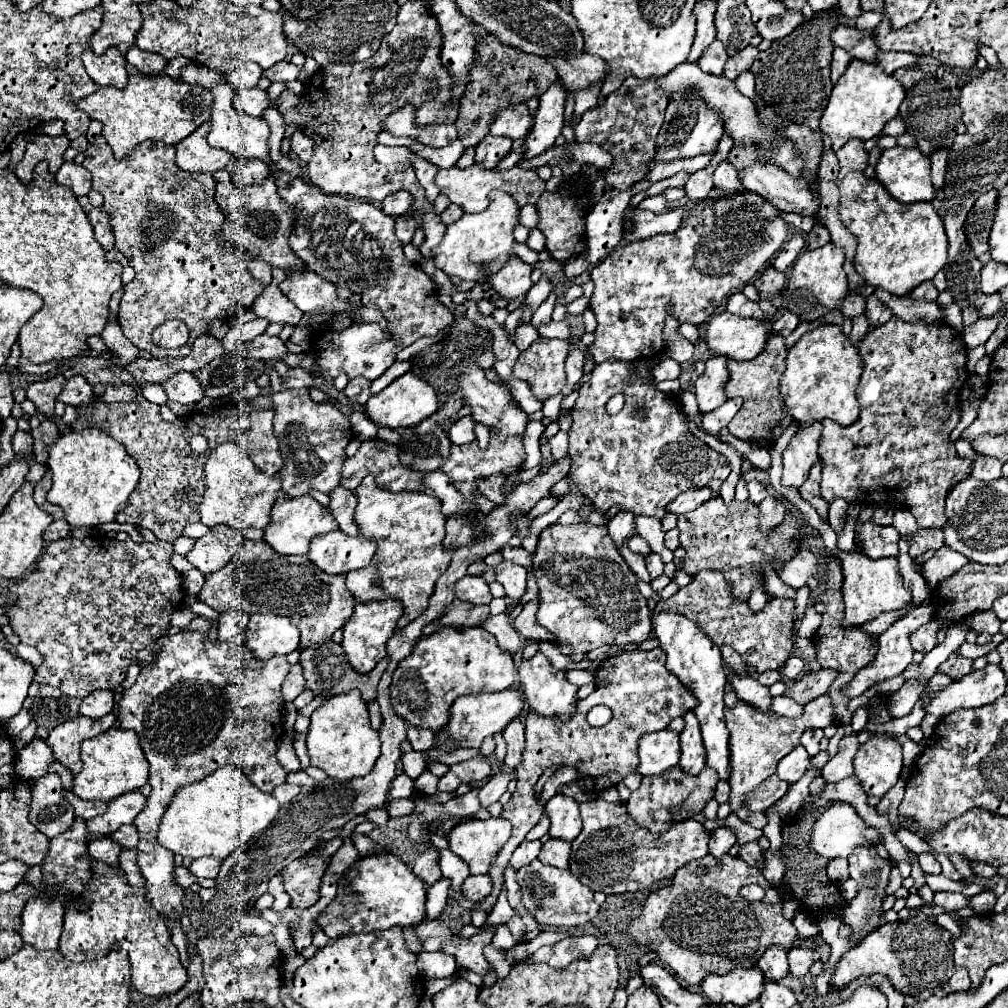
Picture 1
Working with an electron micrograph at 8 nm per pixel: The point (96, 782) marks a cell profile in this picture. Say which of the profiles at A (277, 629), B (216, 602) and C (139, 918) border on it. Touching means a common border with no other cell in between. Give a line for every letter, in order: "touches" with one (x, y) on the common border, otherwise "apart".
A: apart
B: apart
C: apart

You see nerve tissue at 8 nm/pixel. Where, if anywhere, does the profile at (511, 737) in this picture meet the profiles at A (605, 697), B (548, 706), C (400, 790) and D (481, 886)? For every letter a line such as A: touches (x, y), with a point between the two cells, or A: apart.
A: touches (524, 743)
B: apart
C: apart
D: apart

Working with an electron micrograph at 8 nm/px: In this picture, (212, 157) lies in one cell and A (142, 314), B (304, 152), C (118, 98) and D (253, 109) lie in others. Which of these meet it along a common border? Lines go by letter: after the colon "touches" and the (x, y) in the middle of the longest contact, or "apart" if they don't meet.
A: touches (187, 170)
B: apart
C: touches (192, 131)
D: apart

